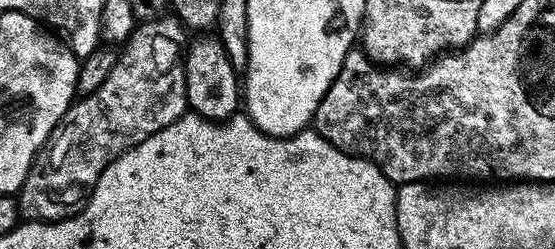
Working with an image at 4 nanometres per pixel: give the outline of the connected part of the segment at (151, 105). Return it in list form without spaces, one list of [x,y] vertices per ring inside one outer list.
[[[166,17],[141,23],[138,28],[139,33],[146,34],[142,46],[137,42],[137,37],[127,38],[124,43],[126,51],[123,49],[119,53],[116,68],[108,72],[108,80],[104,80],[104,84],[96,88],[96,92],[71,102],[64,116],[54,125],[54,131],[38,149],[34,163],[30,165],[30,171],[26,173],[24,184],[16,195],[19,215],[25,221],[37,224],[59,222],[61,218],[72,217],[82,209],[86,199],[90,197],[90,191],[100,180],[104,168],[108,168],[112,160],[116,160],[130,147],[148,140],[148,136],[168,128],[168,124],[180,120],[180,116],[187,113],[183,51],[162,50],[165,46],[180,41],[184,30],[177,17]]]

